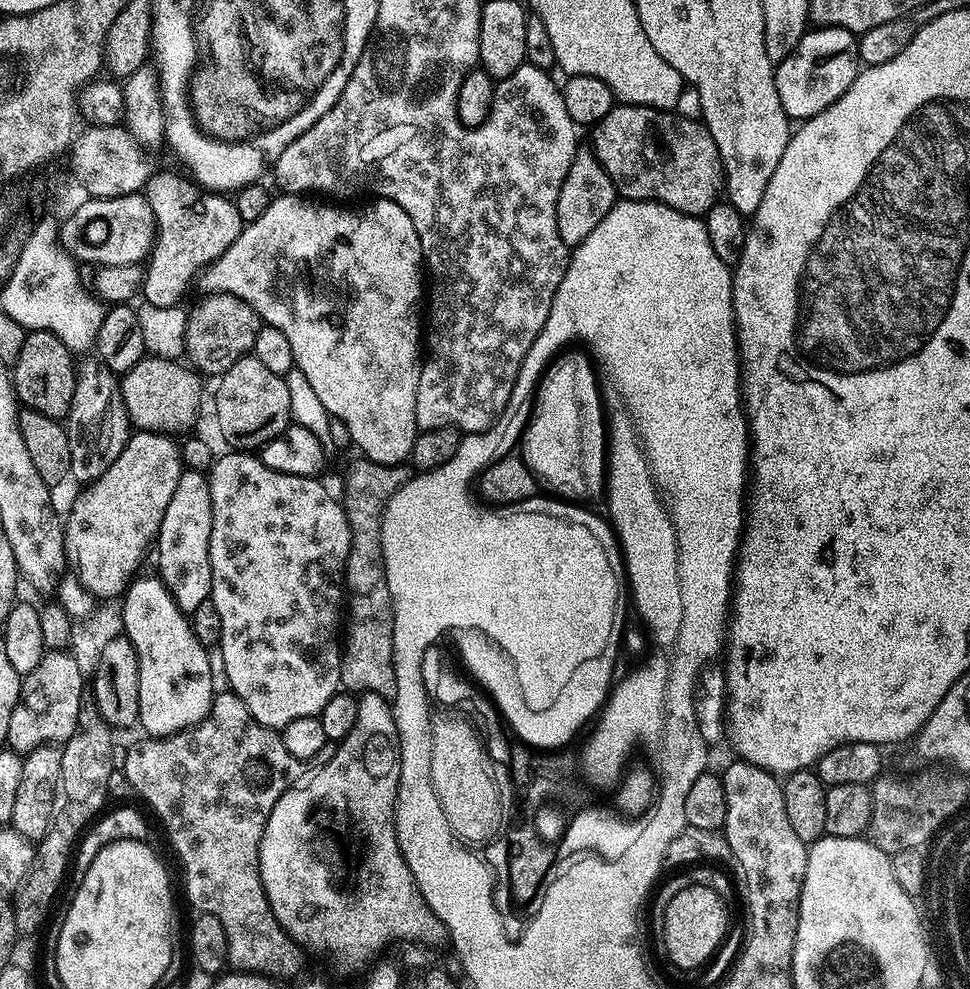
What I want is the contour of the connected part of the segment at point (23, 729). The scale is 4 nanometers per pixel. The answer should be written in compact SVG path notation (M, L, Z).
M64 650L45 651L42 662L30 670L30 674L23 677L20 686L20 702L14 706L14 714L10 714L10 730L8 731L7 747L11 751L21 754L33 752L44 744L63 745L76 732L78 726L78 710L81 700L85 699L86 676L80 669L80 664L69 653Z

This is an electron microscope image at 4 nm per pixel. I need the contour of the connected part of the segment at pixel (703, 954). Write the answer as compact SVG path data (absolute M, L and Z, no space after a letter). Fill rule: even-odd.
M688 884L662 909L664 916L664 952L676 968L700 968L716 952L728 932L728 908L725 897L706 886Z

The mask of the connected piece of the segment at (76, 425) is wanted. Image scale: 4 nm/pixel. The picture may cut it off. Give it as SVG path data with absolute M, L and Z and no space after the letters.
M91 358L78 368L72 409L66 417L72 459L71 479L97 480L122 454L130 435L130 421L120 393L117 373L111 372L99 359Z

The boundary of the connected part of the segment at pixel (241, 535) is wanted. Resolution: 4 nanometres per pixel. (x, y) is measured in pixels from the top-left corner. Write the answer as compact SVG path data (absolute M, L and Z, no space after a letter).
M228 450L225 456L217 455L212 461L211 468L207 473L208 485L210 486L210 510L212 511L212 529L210 530L210 570L212 571L212 595L210 599L214 602L214 606L218 609L218 614L222 617L222 638L220 639L218 650L222 654L222 662L226 662L226 678L228 679L228 687L234 695L242 698L242 702L246 702L246 710L250 710L250 714L254 714L254 718L258 722L262 722L262 726L267 728L275 728L281 730L288 723L294 722L295 719L304 718L306 716L319 717L322 706L326 706L326 702L330 702L330 698L334 698L336 692L341 691L340 682L340 658L342 655L342 605L346 600L346 588L344 582L344 567L348 561L350 554L350 526L348 519L344 513L343 503L339 499L336 500L323 488L319 483L319 479L311 476L299 476L298 474L282 474L278 470L270 470L270 466L266 466L260 461L259 455L253 454L248 450Z

